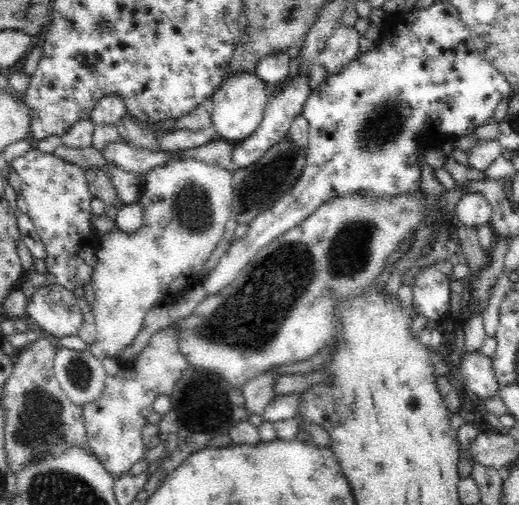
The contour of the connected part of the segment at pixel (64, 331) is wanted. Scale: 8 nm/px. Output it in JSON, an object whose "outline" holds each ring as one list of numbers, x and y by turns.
{"outline":[[56,284,35,289,32,297,27,299,25,316,33,328,56,340,64,335,77,335,84,323,82,309,73,291]]}

